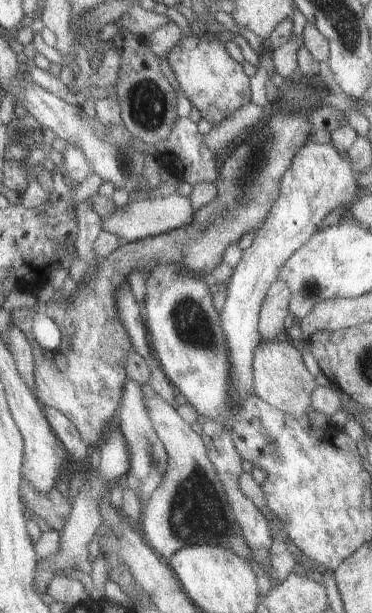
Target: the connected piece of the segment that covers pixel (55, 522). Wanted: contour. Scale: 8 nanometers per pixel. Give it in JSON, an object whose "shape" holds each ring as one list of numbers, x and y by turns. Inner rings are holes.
{"shape":[[23,479,19,486,19,495,26,502,26,508,54,530,59,531,71,509,68,499,52,487,47,493,38,494]]}

